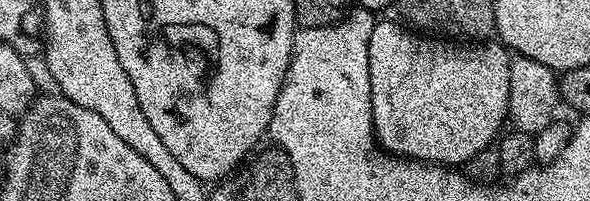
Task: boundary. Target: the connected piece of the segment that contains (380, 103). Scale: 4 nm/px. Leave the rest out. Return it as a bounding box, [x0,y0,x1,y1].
[368,18,511,168]

